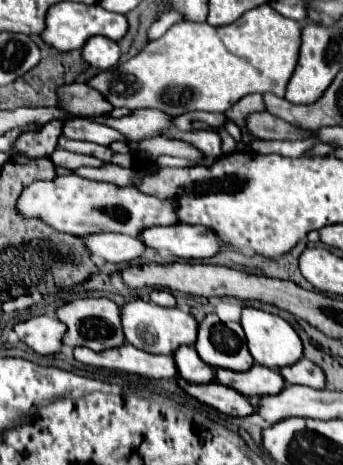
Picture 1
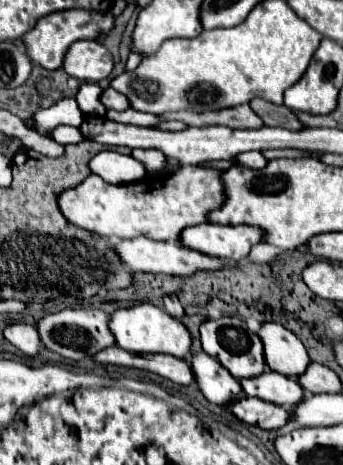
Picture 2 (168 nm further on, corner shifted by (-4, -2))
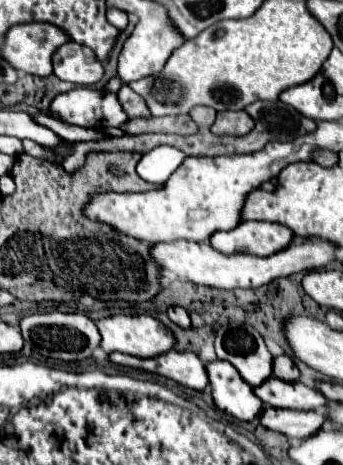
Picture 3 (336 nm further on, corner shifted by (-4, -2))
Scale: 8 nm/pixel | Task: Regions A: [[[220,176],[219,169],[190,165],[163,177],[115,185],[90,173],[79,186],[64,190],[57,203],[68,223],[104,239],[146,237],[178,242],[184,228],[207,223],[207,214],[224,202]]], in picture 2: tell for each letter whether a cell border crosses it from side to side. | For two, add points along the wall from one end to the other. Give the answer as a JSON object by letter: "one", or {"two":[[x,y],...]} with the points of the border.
{"A":"one"}

